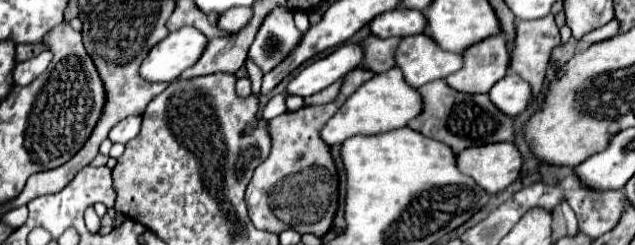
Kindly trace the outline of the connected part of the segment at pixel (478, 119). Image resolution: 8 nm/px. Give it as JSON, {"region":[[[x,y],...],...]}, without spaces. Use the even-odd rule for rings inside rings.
{"region":[[[432,81],[416,89],[422,97],[422,113],[410,121],[410,129],[436,139],[444,145],[450,145],[454,153],[460,153],[462,149],[468,149],[472,145],[486,145],[486,143],[500,143],[500,141],[512,141],[514,139],[514,127],[512,119],[498,111],[488,95],[468,95],[458,93],[450,89],[444,81]]]}

